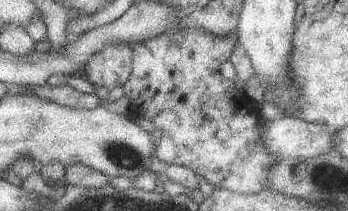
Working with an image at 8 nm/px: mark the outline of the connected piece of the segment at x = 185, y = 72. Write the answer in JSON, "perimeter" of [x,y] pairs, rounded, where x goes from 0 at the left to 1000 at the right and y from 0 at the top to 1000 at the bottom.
{"perimeter":[[[491,142],[382,218],[379,336],[368,389],[351,412],[374,474],[374,550],[411,545],[463,621],[463,654],[448,682],[454,782],[537,791],[624,896],[716,919],[773,896],[773,815],[799,758],[761,711],[750,664],[753,616],[770,569],[744,545],[695,427],[675,417],[675,379],[655,379],[629,341],[629,313],[655,284],[681,213],[681,152],[635,180],[589,142]]]}

